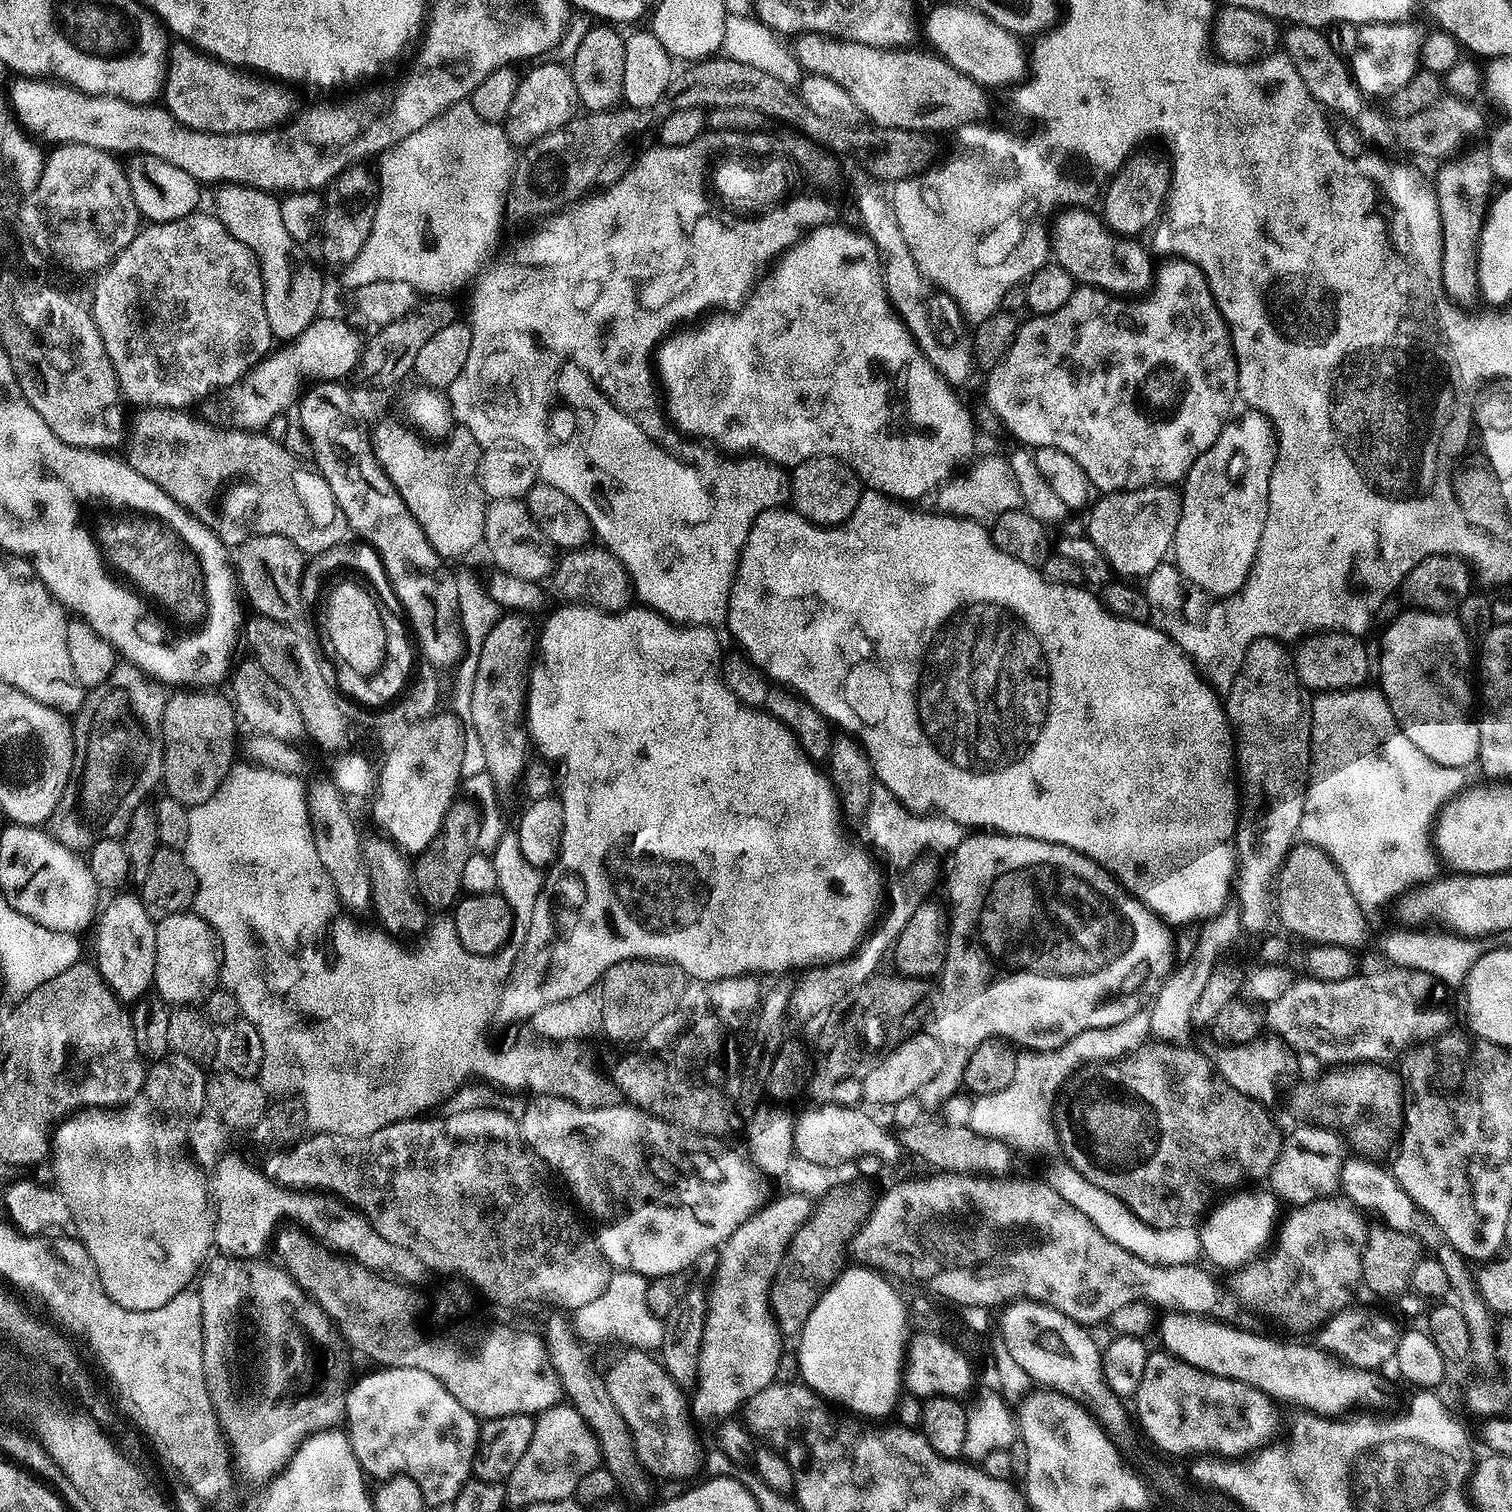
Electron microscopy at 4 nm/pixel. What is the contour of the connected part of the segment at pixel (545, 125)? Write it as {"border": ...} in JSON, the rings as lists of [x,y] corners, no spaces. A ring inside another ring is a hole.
{"border":[[[540,62],[528,73],[519,77],[514,94],[514,102],[510,102],[508,117],[502,125],[504,135],[514,146],[527,146],[558,130],[566,122],[570,122],[577,115],[580,99],[578,90],[574,90],[571,71],[563,63]]]}

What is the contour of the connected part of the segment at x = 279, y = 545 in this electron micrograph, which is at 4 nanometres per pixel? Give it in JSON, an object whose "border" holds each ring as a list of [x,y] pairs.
{"border":[[[278,534],[252,536],[234,552],[236,578],[243,599],[247,603],[249,600],[261,617],[283,622],[291,621],[291,616],[301,611],[299,588],[305,563],[305,553],[300,552],[290,538]]]}

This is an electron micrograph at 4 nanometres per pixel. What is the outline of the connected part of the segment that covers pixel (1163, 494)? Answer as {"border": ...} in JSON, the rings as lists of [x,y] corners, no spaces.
{"border":[[[1153,486],[1129,492],[1110,492],[1091,505],[1087,513],[1086,535],[1098,550],[1102,550],[1117,577],[1146,578],[1159,564],[1165,563],[1178,526],[1180,498],[1181,493],[1175,487]]]}

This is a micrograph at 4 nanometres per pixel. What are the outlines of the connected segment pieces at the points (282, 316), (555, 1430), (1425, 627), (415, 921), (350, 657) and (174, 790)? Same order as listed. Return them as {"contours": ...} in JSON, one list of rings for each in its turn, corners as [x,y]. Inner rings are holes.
{"contours":[[[[221,183],[215,189],[216,209],[214,215],[217,220],[238,238],[238,242],[245,244],[256,256],[260,264],[260,277],[264,283],[264,305],[266,306],[266,322],[270,322],[270,330],[273,337],[295,338],[310,326],[312,321],[321,315],[320,303],[324,300],[324,276],[316,269],[314,261],[308,257],[305,245],[286,230],[282,222],[282,210],[280,200],[271,192],[264,192],[260,188],[252,188],[249,184]]],[[[561,1402],[547,1408],[535,1417],[535,1422],[530,1446],[526,1446],[526,1454],[522,1454],[518,1466],[514,1466],[506,1481],[507,1503],[511,1507],[513,1504],[516,1510],[538,1502],[573,1499],[578,1482],[601,1463],[596,1435],[571,1403]]],[[[1407,610],[1408,612],[1404,612],[1400,617],[1397,618],[1396,621],[1393,622],[1392,625],[1389,626],[1388,629],[1384,632],[1384,637],[1380,640],[1380,681],[1378,681],[1378,687],[1381,692],[1384,693],[1385,698],[1389,702],[1390,710],[1393,711],[1394,718],[1400,723],[1400,728],[1405,732],[1407,738],[1410,738],[1411,742],[1414,742],[1416,746],[1418,746],[1419,750],[1422,750],[1422,754],[1426,754],[1426,758],[1430,758],[1434,762],[1438,762],[1442,766],[1450,766],[1451,768],[1463,768],[1467,769],[1469,767],[1468,764],[1475,765],[1477,763],[1478,757],[1480,755],[1480,725],[1474,719],[1474,712],[1472,716],[1472,696],[1474,700],[1474,648],[1472,648],[1468,643],[1470,643],[1470,637],[1467,632],[1465,632],[1464,627],[1459,622],[1459,619],[1455,615],[1445,614],[1443,612],[1421,612],[1419,610]]],[[[365,835],[360,841],[363,866],[370,879],[372,910],[384,922],[383,929],[390,934],[400,934],[404,930],[421,928],[427,923],[424,906],[418,899],[416,884],[413,878],[413,865],[404,850],[390,838]],[[424,911],[424,912],[423,912]]],[[[344,580],[333,586],[328,596],[328,609],[324,612],[324,628],[337,658],[352,672],[370,674],[383,663],[387,650],[384,612],[377,597],[360,584]]],[[[176,690],[164,702],[162,714],[162,734],[164,735],[164,779],[163,791],[185,806],[195,806],[206,802],[218,790],[230,769],[232,761],[232,739],[236,736],[238,713],[233,701],[227,695],[219,696],[216,690]]]]}

